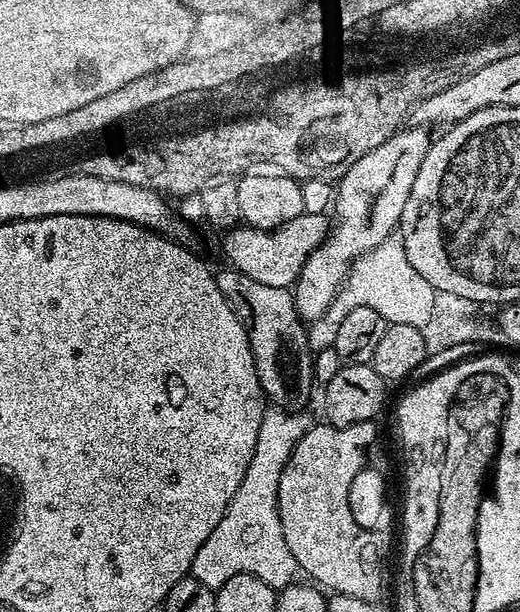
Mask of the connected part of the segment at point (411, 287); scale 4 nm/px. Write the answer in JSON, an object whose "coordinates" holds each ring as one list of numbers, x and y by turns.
{"coordinates":[[392,235,354,260,343,286,326,313,308,326,309,346,315,353,334,346,339,325,358,306,374,309,388,324,406,323,407,326,415,326,423,323,431,313,431,292,434,290,408,262,401,239]]}

